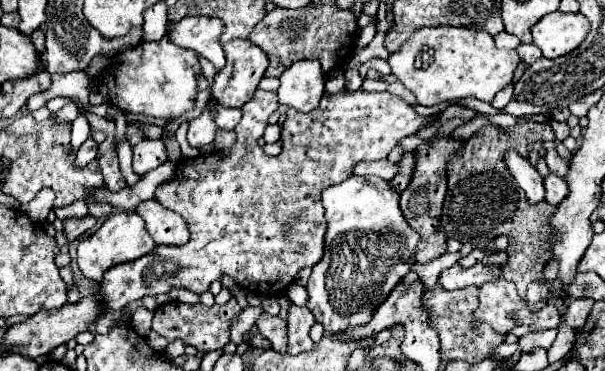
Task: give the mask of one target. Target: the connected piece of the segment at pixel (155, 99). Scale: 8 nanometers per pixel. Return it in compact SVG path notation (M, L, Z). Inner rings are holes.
M163 36L156 42L141 40L137 46L117 54L105 70L104 81L109 86L108 101L123 112L151 118L179 118L195 108L199 74L199 56Z

